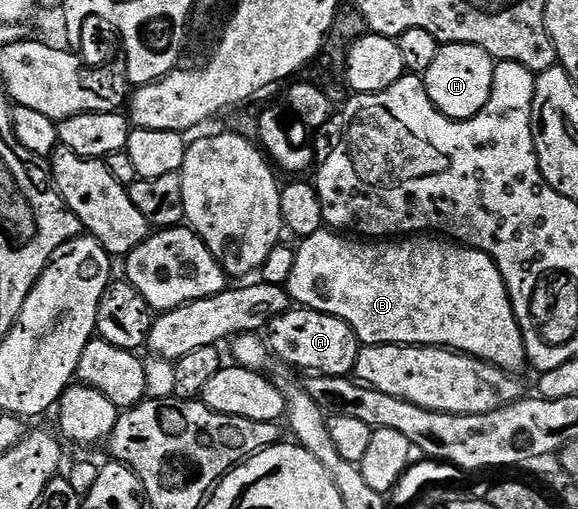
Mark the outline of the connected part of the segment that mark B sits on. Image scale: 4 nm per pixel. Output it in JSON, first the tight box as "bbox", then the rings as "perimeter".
{"bbox":[285,228,528,372],"perimeter":[[[330,228],[317,231],[298,245],[293,272],[285,284],[292,303],[345,320],[362,345],[438,346],[480,358],[508,372],[519,372],[528,365],[525,340],[511,307],[507,285],[497,264],[485,252],[431,236],[380,242],[356,240]]]}

